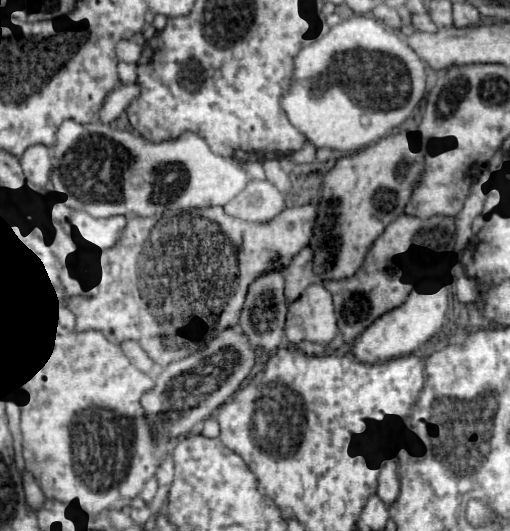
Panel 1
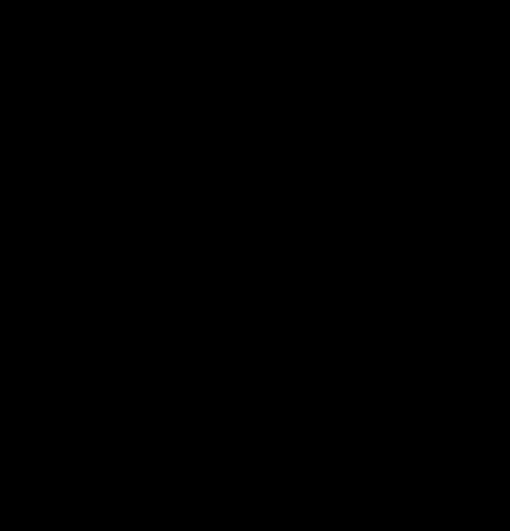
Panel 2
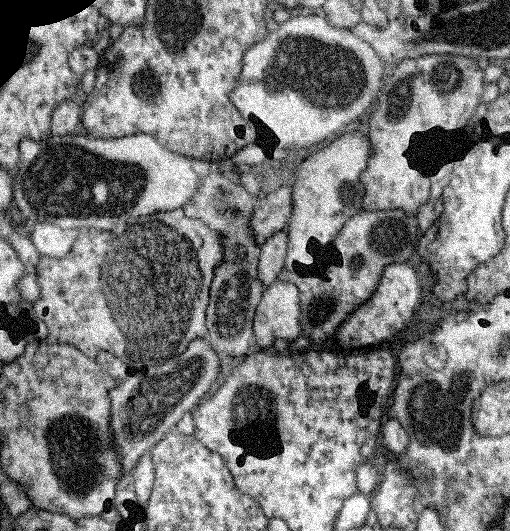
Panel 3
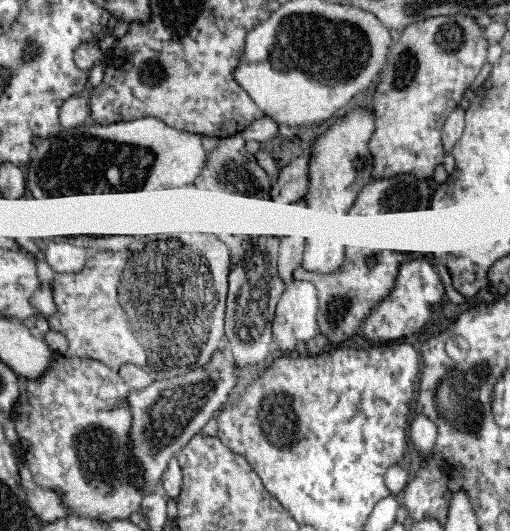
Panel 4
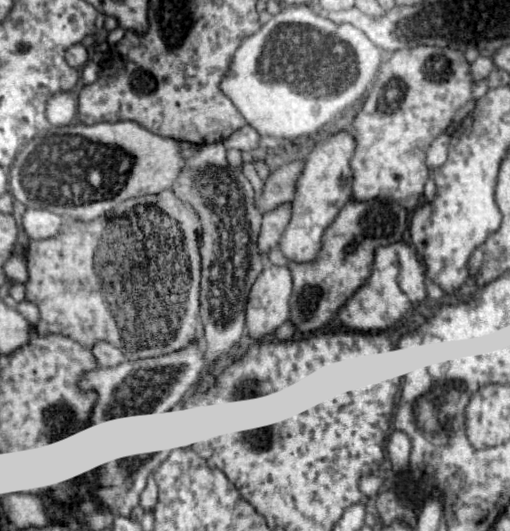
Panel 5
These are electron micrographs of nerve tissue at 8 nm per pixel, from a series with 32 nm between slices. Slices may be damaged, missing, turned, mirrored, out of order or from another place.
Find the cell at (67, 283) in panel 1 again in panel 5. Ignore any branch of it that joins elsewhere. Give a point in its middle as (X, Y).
(17, 269)

